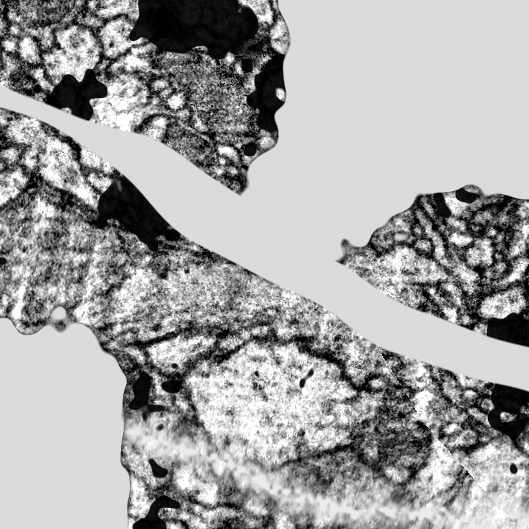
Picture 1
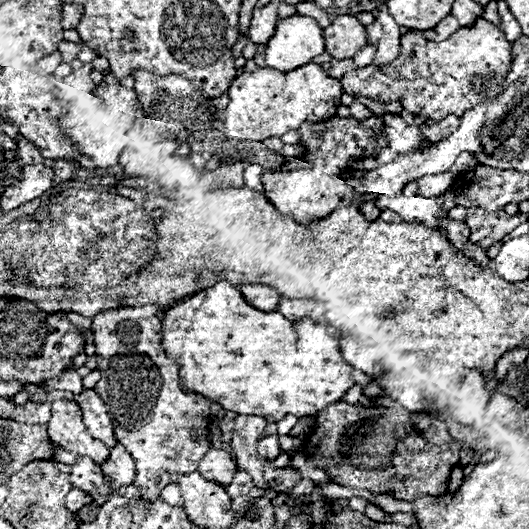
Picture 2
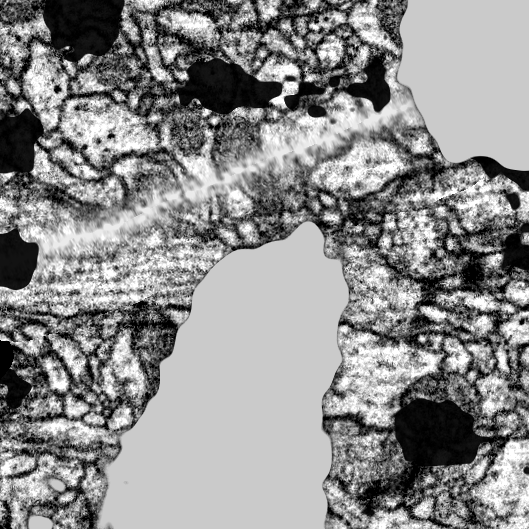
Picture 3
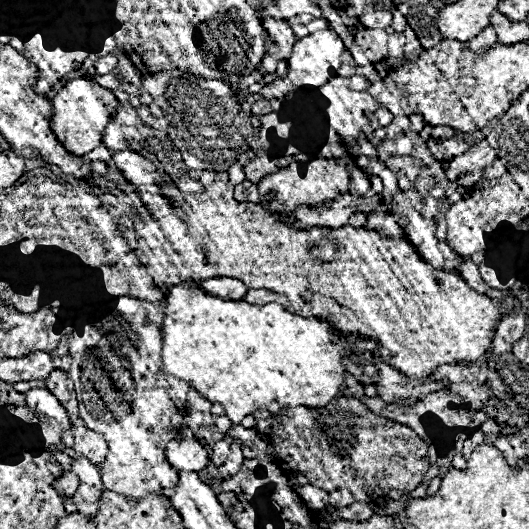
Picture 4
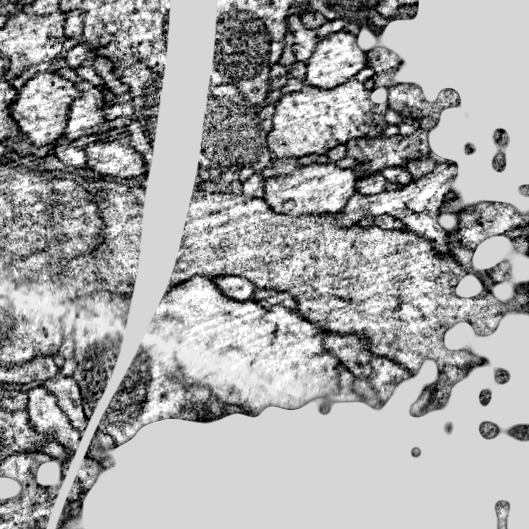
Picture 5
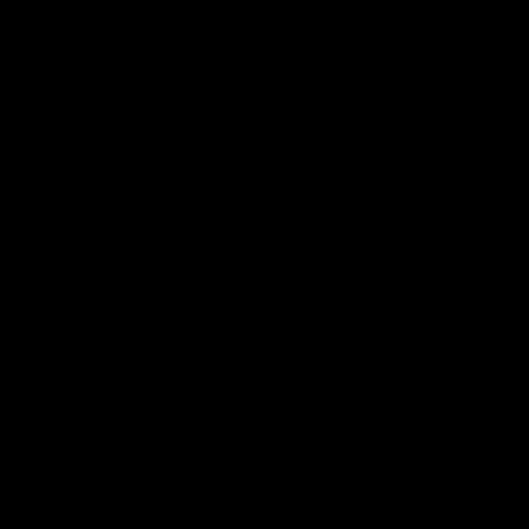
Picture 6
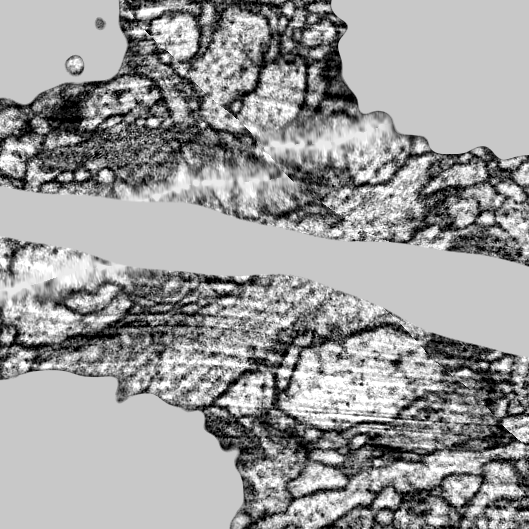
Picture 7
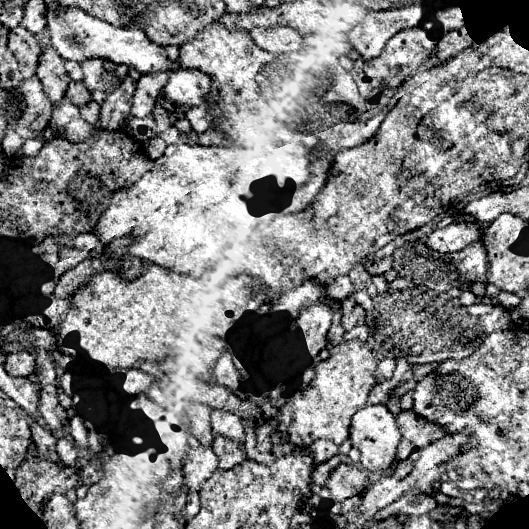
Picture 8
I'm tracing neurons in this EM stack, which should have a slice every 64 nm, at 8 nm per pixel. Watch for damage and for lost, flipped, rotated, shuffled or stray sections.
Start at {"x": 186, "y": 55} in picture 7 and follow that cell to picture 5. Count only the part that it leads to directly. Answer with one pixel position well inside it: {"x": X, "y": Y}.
{"x": 338, "y": 58}

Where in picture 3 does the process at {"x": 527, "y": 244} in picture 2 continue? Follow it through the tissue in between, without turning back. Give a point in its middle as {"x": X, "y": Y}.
{"x": 518, "y": 292}

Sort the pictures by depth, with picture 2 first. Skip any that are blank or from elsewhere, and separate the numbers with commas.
2, 5, 4, 8, 1, 7, 3

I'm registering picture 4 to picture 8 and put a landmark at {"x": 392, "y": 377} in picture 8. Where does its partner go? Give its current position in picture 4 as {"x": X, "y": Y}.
{"x": 262, "y": 96}

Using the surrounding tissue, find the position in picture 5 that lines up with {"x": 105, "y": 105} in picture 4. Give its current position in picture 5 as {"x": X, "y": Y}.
{"x": 76, "y": 97}

